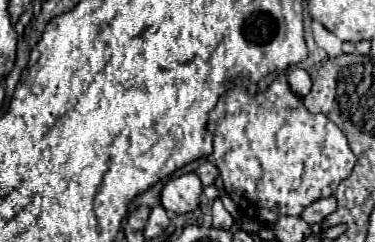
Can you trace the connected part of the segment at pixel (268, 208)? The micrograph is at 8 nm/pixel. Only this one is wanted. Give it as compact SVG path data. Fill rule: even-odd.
M284 77L276 79L266 91L256 95L246 93L244 87L228 89L210 111L208 129L214 133L212 157L220 169L228 197L238 205L244 217L264 225L272 225L282 215L300 217L304 207L330 197L356 165L356 155L348 147L340 127L320 113L310 113Z

